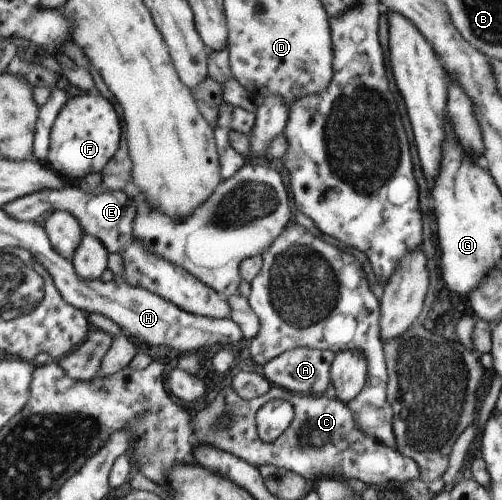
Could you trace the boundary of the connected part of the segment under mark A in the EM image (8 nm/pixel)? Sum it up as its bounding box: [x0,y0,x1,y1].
[262,348,333,394]

